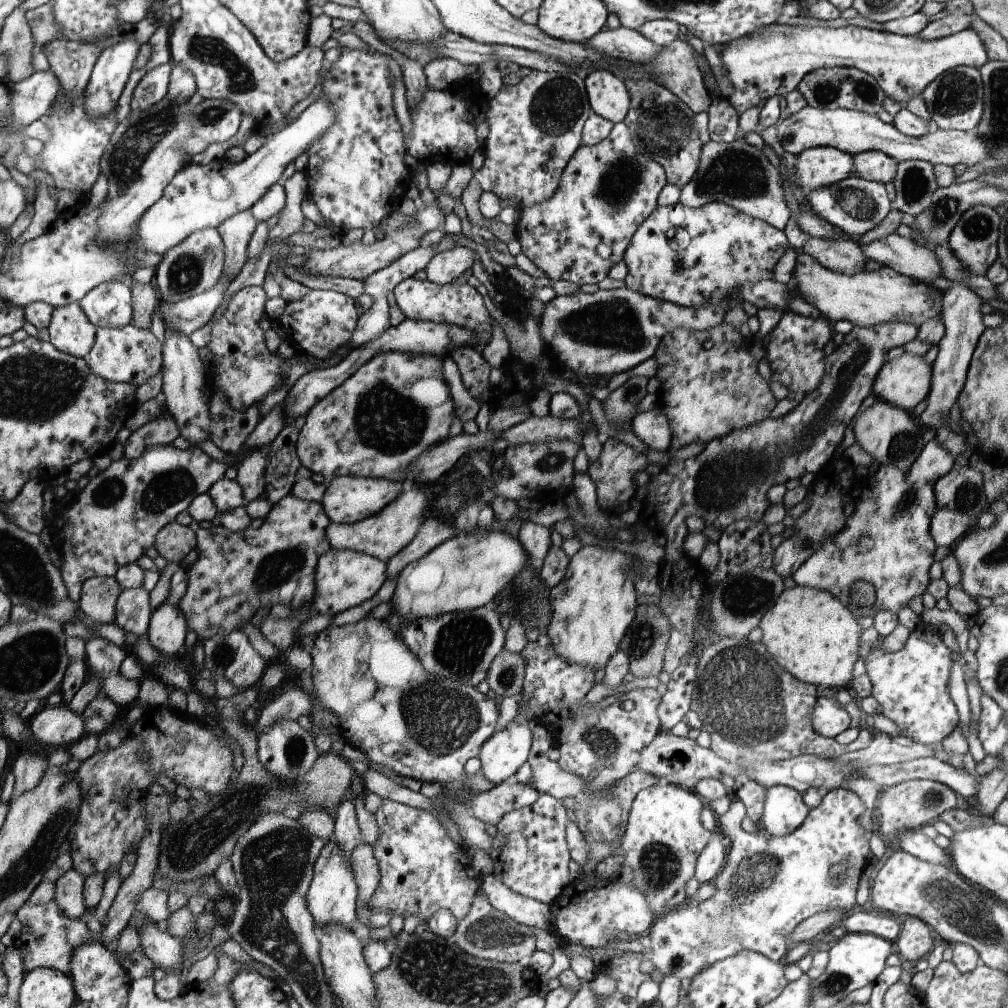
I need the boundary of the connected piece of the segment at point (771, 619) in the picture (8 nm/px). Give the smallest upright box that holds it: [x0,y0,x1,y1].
[760,585,863,688]

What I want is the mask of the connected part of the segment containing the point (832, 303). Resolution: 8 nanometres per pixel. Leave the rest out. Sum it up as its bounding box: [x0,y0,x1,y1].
[794,253,944,327]

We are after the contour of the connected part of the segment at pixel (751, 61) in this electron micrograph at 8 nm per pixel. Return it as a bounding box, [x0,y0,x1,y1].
[720,25,989,115]

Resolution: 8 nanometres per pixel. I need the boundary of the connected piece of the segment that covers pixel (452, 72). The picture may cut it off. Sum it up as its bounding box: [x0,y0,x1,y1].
[423,58,464,91]

